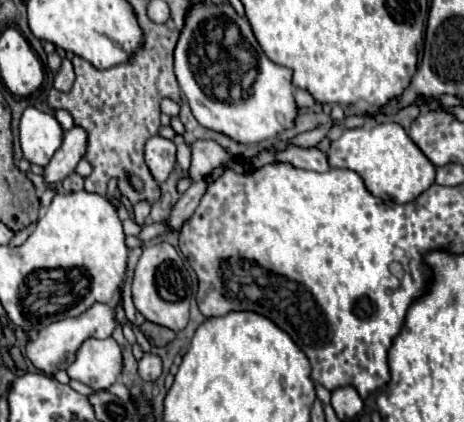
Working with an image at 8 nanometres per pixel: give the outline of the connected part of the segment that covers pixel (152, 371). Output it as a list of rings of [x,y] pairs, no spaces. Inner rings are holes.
[[[144,354],[144,358],[138,362],[138,374],[146,382],[154,382],[162,372],[162,360],[154,354]]]

